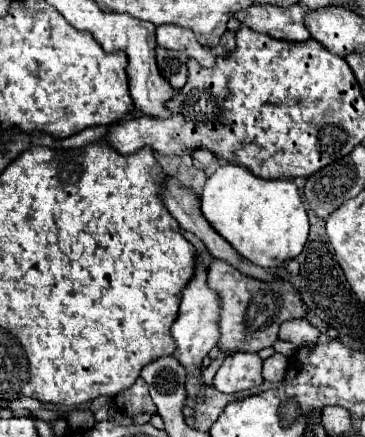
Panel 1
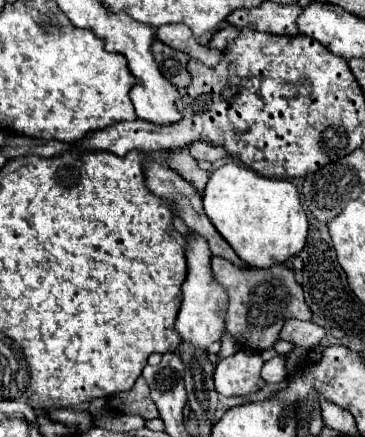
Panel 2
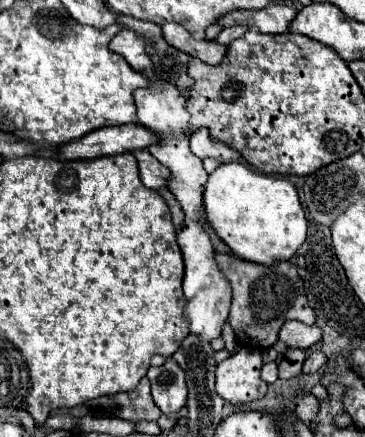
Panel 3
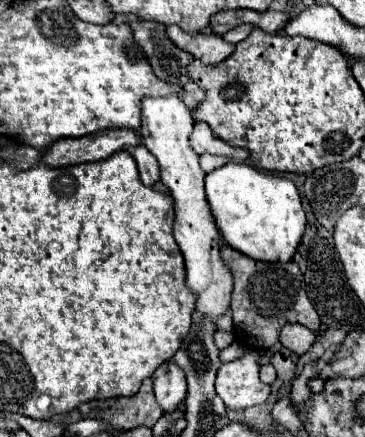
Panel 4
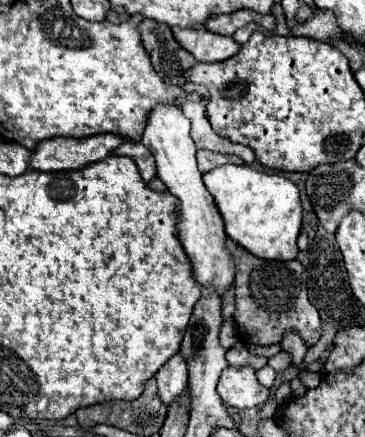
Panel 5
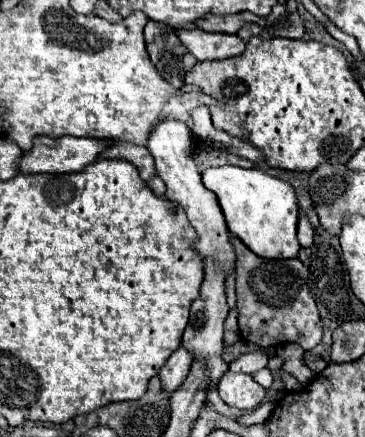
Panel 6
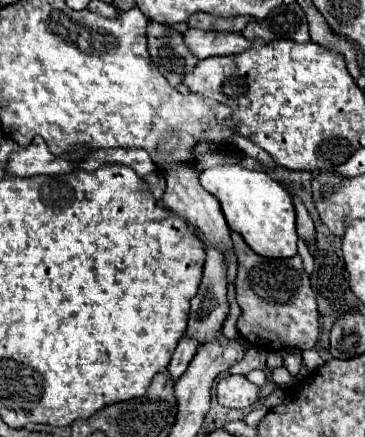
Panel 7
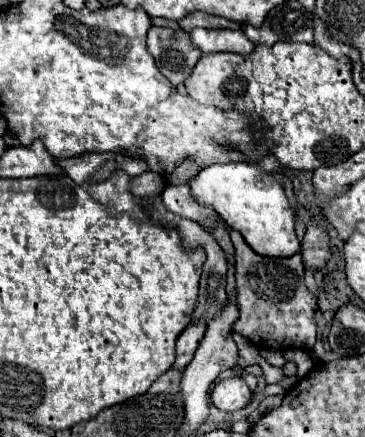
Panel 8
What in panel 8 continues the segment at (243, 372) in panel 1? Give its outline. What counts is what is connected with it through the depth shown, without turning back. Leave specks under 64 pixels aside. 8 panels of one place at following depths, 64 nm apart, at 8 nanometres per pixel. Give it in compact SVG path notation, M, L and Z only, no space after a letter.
M242 376L224 378L224 380L216 382L216 386L210 392L212 404L224 412L242 410L250 402L250 398L252 398L252 392L248 390Z

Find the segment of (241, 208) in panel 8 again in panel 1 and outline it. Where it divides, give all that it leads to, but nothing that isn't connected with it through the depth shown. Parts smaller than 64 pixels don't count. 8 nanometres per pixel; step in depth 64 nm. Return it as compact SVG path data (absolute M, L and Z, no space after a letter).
M222 164L218 170L208 178L202 190L202 214L214 226L214 230L232 244L232 248L244 256L246 260L262 266L262 268L278 268L286 260L296 258L306 240L308 240L308 214L302 206L300 192L292 180L264 180L248 172L244 166L238 164Z

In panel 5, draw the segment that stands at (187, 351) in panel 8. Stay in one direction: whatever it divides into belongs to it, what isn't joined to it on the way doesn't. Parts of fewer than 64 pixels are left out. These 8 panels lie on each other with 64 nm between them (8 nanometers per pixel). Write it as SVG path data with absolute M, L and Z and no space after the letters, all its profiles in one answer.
M180 352L174 354L158 372L158 396L164 400L164 404L170 404L176 396L184 392L188 386L188 368L184 368L184 360L180 360Z

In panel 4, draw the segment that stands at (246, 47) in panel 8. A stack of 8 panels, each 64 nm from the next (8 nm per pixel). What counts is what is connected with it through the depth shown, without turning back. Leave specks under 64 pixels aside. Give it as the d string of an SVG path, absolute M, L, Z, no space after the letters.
M168 26L166 32L178 48L190 52L194 58L202 60L204 64L218 64L226 60L236 48L218 34L188 34L178 26Z

